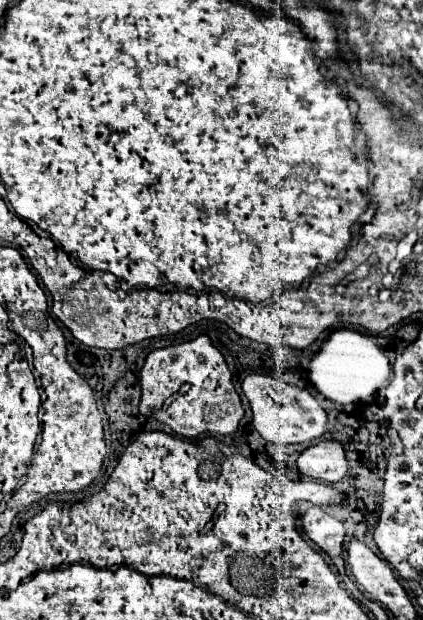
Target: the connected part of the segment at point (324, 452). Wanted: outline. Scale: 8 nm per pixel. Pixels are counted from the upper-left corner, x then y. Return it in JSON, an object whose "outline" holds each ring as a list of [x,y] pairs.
{"outline":[[[327,440],[309,446],[297,458],[297,468],[303,476],[309,476],[325,484],[335,484],[343,476],[347,476],[347,458],[339,442]]]}

